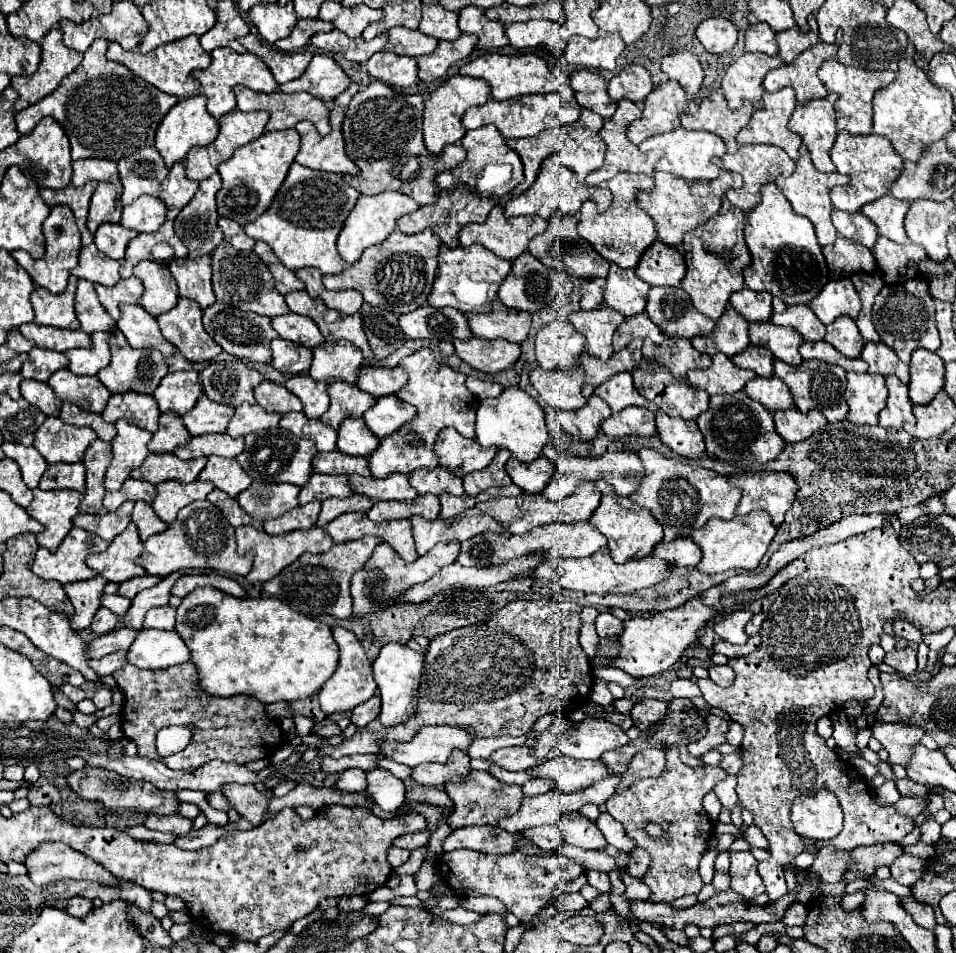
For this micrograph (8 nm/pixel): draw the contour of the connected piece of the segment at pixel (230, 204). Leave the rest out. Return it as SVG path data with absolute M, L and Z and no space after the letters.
M294 128L280 132L264 132L258 140L238 148L234 156L218 168L218 174L222 178L222 188L216 194L218 214L236 220L242 226L254 222L258 214L264 214L270 208L278 188L282 186L298 148L300 148L300 136L296 134Z

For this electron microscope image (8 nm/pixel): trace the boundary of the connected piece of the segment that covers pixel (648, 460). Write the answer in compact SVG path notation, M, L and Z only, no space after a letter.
M642 448L638 456L646 468L646 474L640 482L640 488L628 498L642 508L650 508L652 516L664 528L662 542L672 542L676 538L688 538L694 530L702 528L710 518L732 520L736 516L734 510L740 502L740 490L730 486L726 476L706 470L706 468L694 468L680 460L670 460L646 448Z

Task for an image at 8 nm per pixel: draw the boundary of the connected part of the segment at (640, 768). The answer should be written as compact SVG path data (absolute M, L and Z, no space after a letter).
M650 748L650 750L638 752L632 758L628 770L624 772L622 786L618 786L616 794L622 794L628 786L638 782L640 778L658 778L658 776L662 776L664 768L666 768L666 754L664 754L664 750Z

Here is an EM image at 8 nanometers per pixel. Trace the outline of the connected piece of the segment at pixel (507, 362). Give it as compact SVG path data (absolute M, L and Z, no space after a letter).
M470 338L470 342L454 342L456 354L474 370L486 374L498 374L512 368L520 358L520 346L512 342L486 342Z

